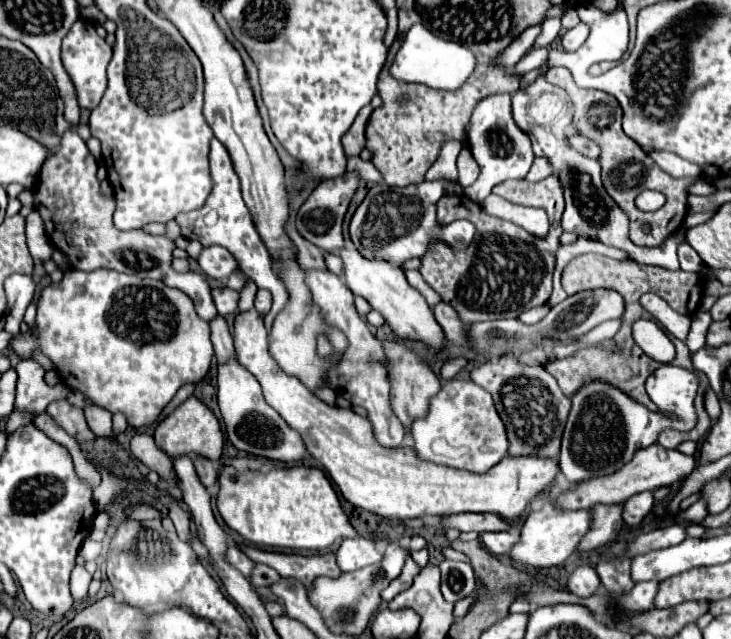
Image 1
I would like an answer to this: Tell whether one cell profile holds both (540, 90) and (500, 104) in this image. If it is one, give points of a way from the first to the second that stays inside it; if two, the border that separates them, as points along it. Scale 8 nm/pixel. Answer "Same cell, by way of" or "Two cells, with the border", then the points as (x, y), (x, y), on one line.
Two cells, with the border (511, 95), (512, 116), (514, 116), (514, 120), (516, 121), (518, 128), (520, 128), (522, 132), (528, 134), (528, 136), (530, 137), (535, 157)

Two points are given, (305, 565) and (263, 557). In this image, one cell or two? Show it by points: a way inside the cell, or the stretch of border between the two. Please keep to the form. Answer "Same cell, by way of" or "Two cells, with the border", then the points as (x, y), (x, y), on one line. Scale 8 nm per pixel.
Same cell, by way of (285, 560)

